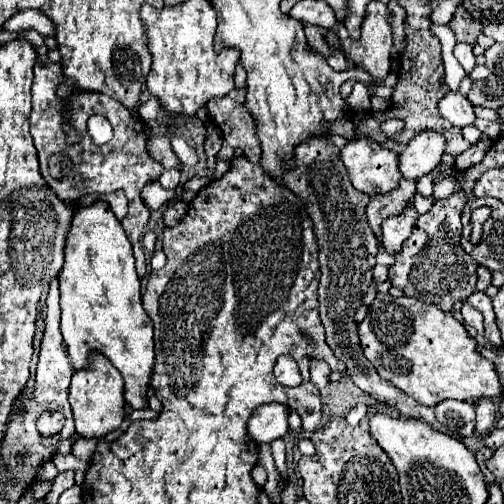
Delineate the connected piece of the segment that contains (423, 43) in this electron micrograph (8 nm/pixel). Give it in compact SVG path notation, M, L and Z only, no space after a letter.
M410 28L410 38L406 38L406 48L400 56L400 80L394 88L392 96L392 106L386 110L386 118L402 118L404 120L404 130L396 134L392 140L398 144L408 144L416 134L434 130L446 138L446 152L452 156L462 154L464 150L470 148L470 142L464 140L462 130L452 126L448 120L444 120L436 108L436 102L448 92L448 86L444 82L444 64L440 58L440 42L430 30L412 30Z

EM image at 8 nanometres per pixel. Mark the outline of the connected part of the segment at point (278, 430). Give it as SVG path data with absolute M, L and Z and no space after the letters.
M264 404L252 412L248 420L248 436L262 442L272 442L288 432L288 406L284 404Z

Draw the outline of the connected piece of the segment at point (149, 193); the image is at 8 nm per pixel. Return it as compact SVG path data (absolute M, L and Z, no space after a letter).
M158 180L152 182L152 184L148 184L148 188L144 188L144 192L142 192L142 200L144 200L144 204L146 204L148 210L158 210L168 200L174 200L174 198L176 198L176 194L172 190L164 190Z

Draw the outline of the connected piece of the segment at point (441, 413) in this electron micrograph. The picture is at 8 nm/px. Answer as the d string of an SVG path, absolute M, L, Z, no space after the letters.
M444 400L436 404L436 418L450 430L458 432L460 436L472 436L476 426L474 404L460 402L460 400Z

